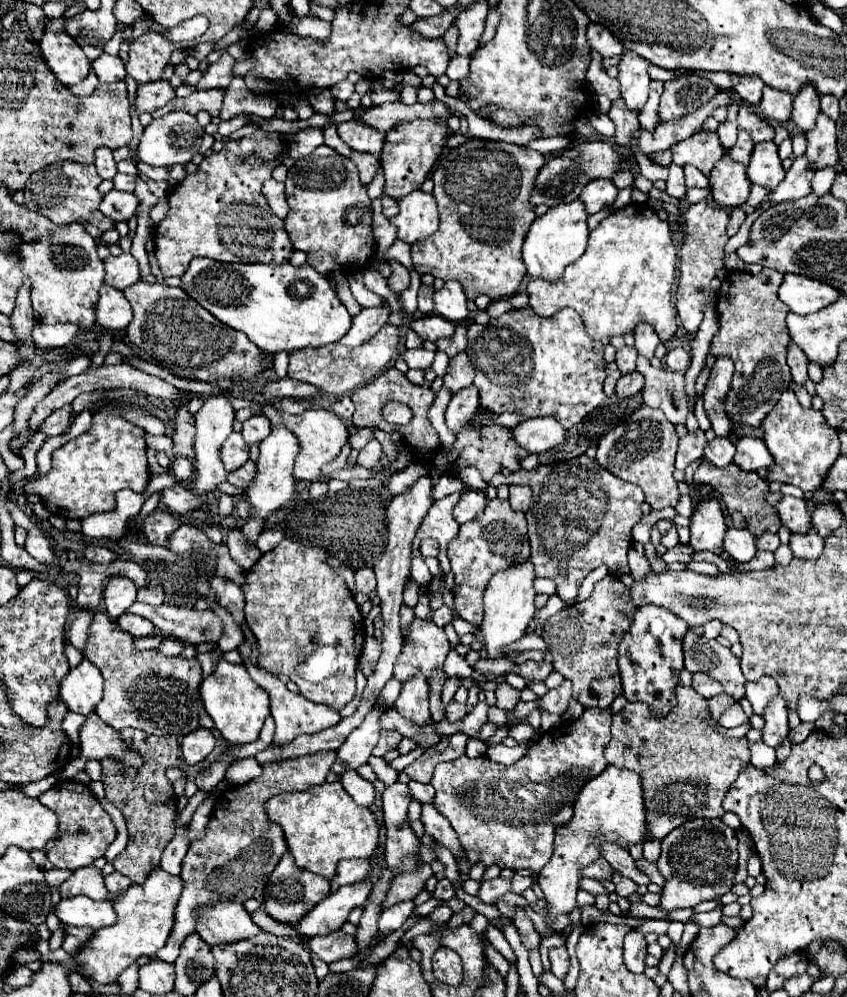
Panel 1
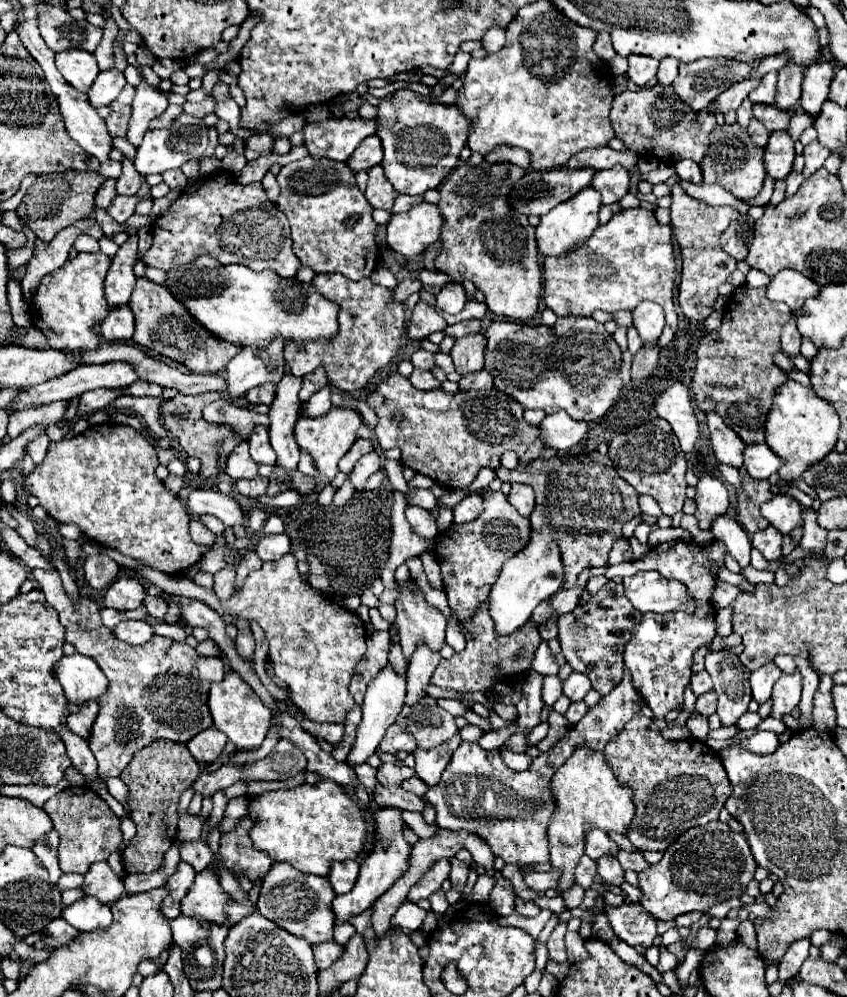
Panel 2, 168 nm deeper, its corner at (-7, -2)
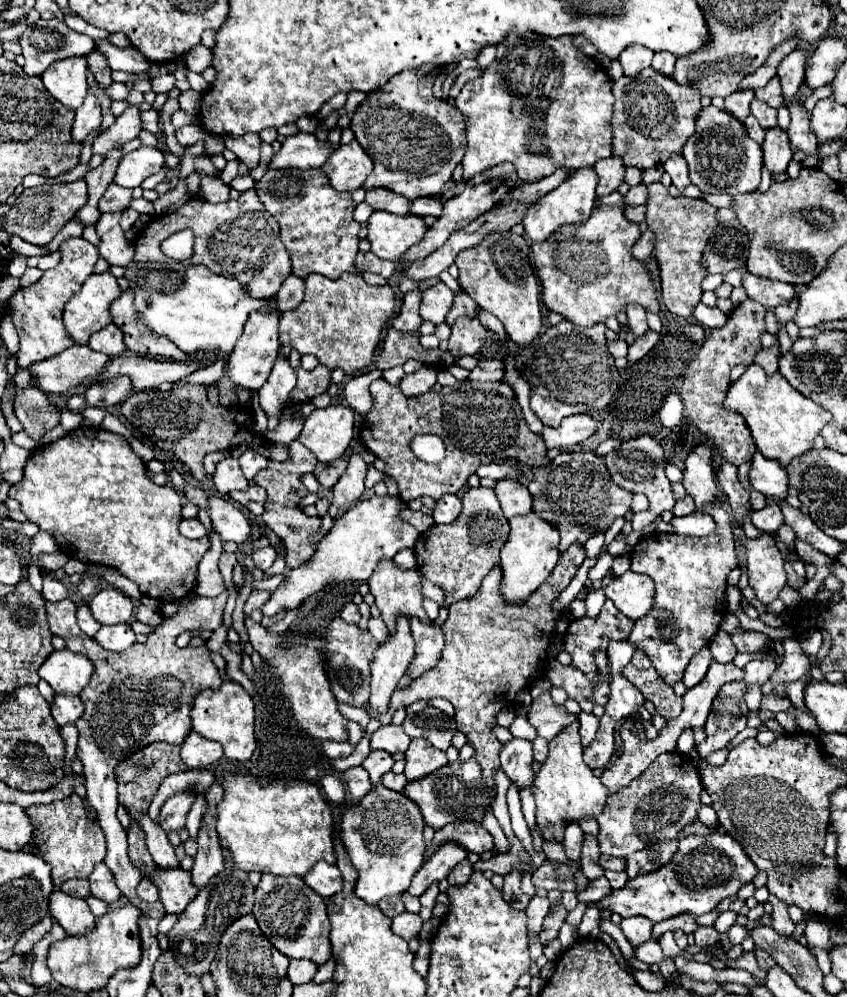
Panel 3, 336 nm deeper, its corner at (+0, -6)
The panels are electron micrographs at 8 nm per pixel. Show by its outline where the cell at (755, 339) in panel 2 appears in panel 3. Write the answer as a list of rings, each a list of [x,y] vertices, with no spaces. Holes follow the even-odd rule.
[[[746,300],[740,306],[736,306],[728,314],[728,322],[722,328],[710,330],[706,342],[696,354],[696,360],[688,364],[680,390],[680,398],[686,406],[688,418],[708,436],[708,440],[714,442],[722,458],[734,466],[750,462],[752,454],[756,452],[756,444],[746,426],[746,420],[742,420],[740,412],[730,412],[724,406],[724,398],[730,390],[730,370],[734,366],[752,366],[754,356],[762,350],[760,336],[766,332],[766,312],[768,310],[754,300]]]

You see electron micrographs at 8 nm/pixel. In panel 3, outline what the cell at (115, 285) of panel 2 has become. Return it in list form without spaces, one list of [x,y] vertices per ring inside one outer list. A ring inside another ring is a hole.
[[[110,270],[92,274],[80,292],[64,306],[64,324],[78,344],[86,344],[90,334],[110,324],[110,304],[122,294]]]

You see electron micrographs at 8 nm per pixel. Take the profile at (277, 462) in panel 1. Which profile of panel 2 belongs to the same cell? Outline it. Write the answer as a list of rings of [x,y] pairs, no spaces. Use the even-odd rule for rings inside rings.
[[[283,374],[273,404],[269,406],[271,446],[277,454],[277,466],[285,470],[295,470],[299,462],[299,444],[293,438],[293,424],[297,422],[301,408],[301,382],[303,380],[293,374]]]

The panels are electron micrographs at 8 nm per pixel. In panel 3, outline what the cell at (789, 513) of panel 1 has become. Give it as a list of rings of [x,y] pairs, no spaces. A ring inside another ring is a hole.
[[[768,504],[766,508],[762,510],[754,510],[752,514],[752,524],[762,530],[762,532],[768,532],[768,534],[774,534],[778,532],[778,528],[784,524],[784,516],[782,516],[782,510],[778,504]]]

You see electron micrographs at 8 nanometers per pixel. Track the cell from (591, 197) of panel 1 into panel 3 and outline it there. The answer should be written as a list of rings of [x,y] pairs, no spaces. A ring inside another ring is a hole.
[[[618,156],[598,160],[594,164],[594,170],[598,174],[598,188],[596,188],[598,198],[616,192],[618,186],[624,182],[624,164]]]

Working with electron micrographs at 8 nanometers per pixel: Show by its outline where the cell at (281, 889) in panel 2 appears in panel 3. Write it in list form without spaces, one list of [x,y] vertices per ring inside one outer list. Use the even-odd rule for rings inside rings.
[[[262,874],[256,886],[254,918],[268,940],[290,958],[310,958],[316,964],[324,964],[330,954],[330,922],[328,910],[322,896],[318,896],[302,878],[298,876],[270,876]]]

